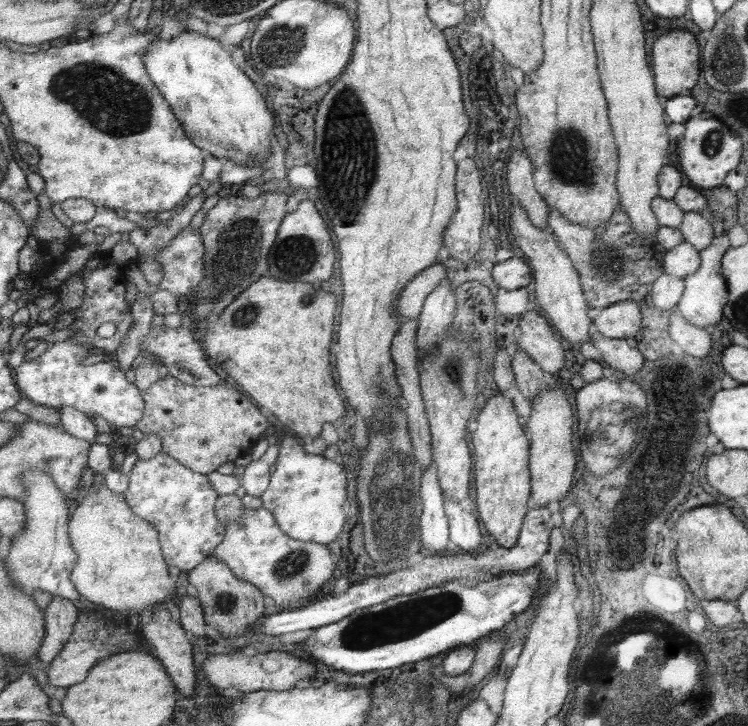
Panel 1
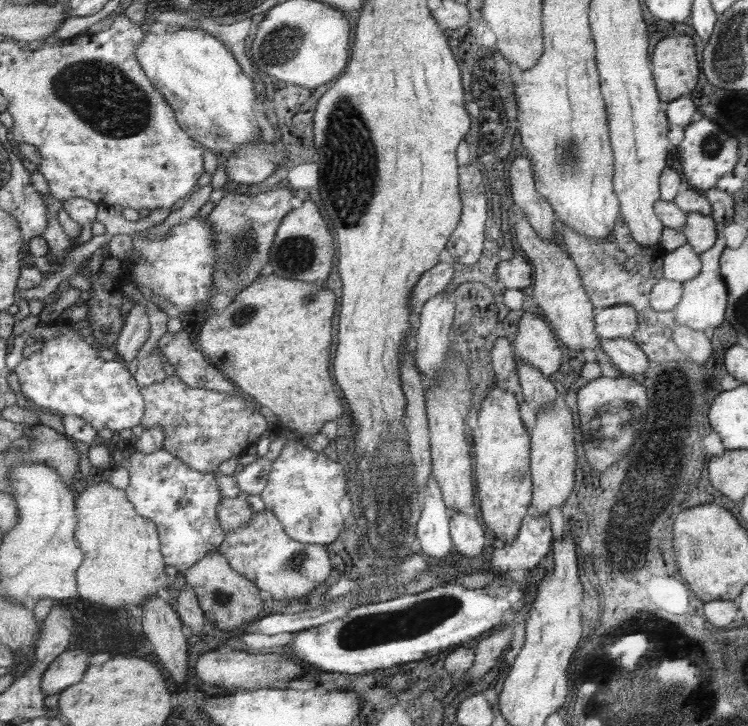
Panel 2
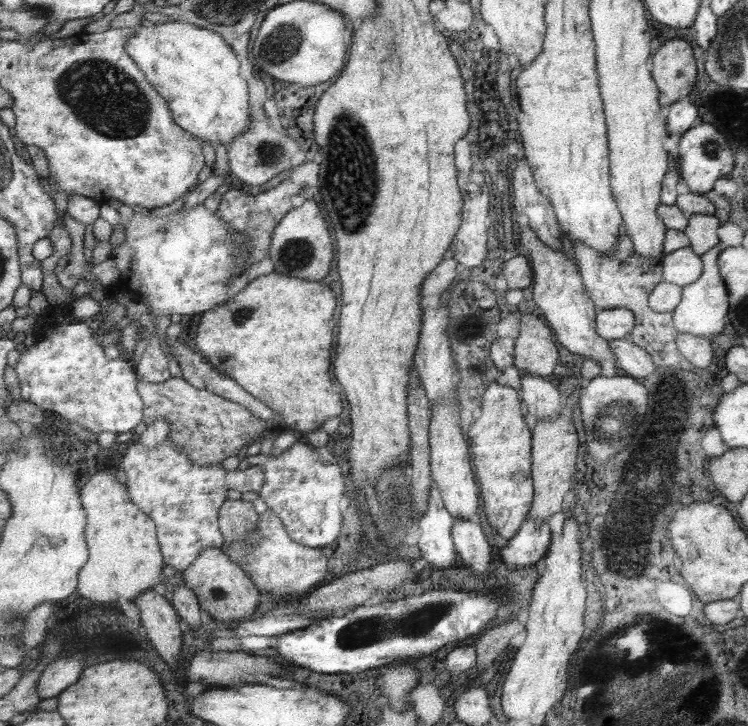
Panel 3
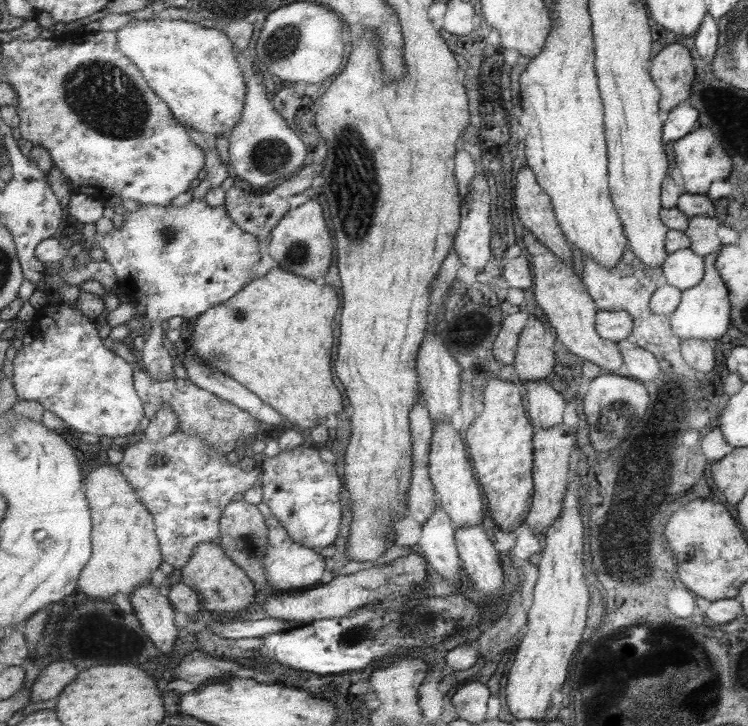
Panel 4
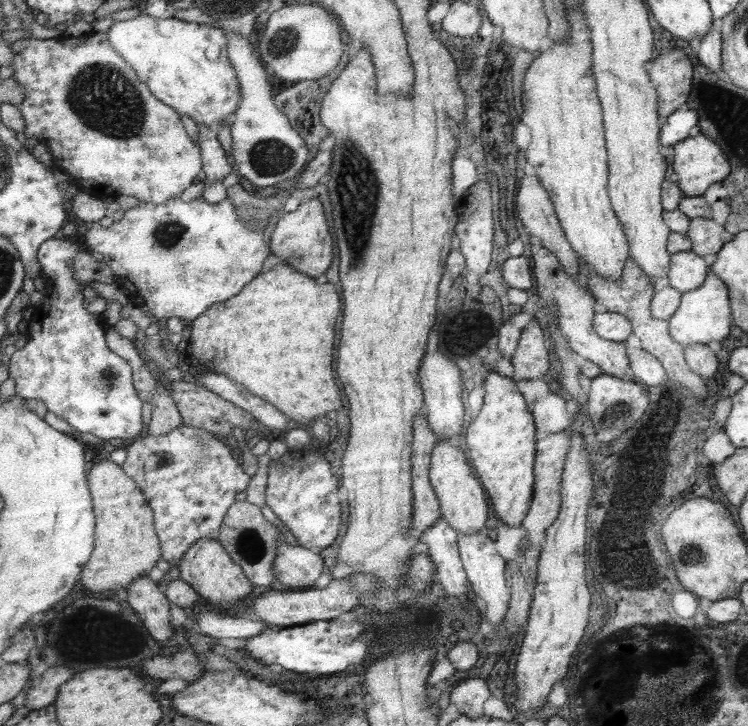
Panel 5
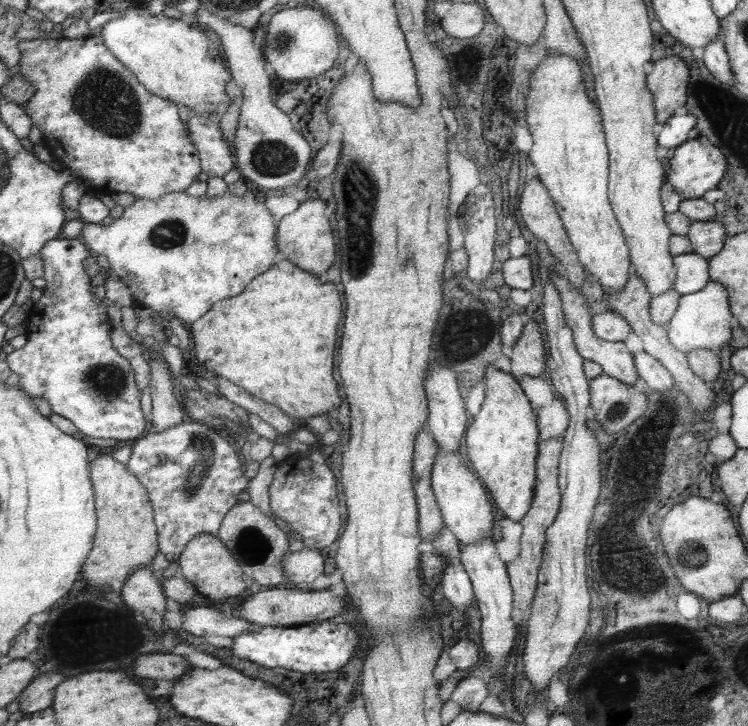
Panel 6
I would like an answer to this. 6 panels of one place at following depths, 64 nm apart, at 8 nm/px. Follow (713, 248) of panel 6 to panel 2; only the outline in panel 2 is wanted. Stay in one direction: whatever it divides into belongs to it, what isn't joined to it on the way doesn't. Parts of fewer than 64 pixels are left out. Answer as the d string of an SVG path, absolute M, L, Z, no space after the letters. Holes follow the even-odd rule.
M687 214L685 218L685 226L681 228L681 232L687 238L687 244L697 252L703 254L709 248L713 248L719 232L715 226L715 220L711 216L703 216L703 214Z

